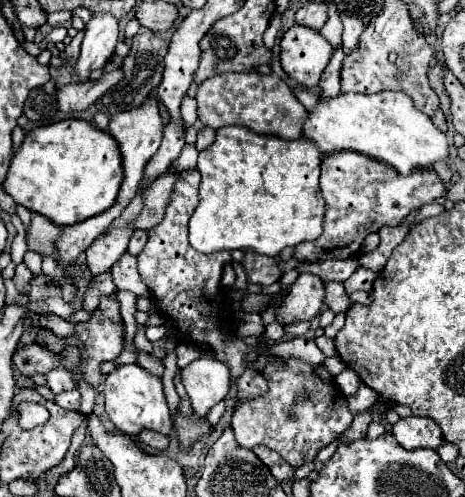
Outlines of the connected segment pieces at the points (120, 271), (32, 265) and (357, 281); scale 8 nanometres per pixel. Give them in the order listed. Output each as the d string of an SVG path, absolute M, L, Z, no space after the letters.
M126 253L122 255L122 259L118 259L118 263L112 265L112 277L114 277L114 285L120 291L130 291L136 297L148 295L148 287L142 283L138 271L136 271L136 257Z
M26 251L24 255L24 265L34 273L34 275L42 275L42 257L34 251Z
M358 267L350 279L346 279L344 287L346 287L346 293L350 295L352 291L358 291L358 289L364 289L364 291L370 291L372 289L372 283L376 279L376 273L372 269L366 269L366 267Z

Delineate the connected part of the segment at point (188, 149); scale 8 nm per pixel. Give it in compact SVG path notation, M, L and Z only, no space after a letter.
M186 145L186 147L182 149L182 155L180 155L178 163L174 163L174 167L178 167L180 171L194 169L194 167L196 167L196 159L198 159L198 149L196 149L196 145Z

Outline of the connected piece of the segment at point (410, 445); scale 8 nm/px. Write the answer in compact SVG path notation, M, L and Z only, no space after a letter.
M406 417L392 427L392 435L406 449L438 449L444 439L440 427L432 419L424 417Z

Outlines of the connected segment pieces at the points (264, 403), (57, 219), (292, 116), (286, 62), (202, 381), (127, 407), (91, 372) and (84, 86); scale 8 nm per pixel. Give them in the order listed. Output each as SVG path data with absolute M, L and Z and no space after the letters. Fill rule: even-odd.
M294 357L284 361L284 367L276 367L272 363L266 365L264 377L270 383L268 393L250 403L236 405L232 415L232 429L236 441L242 447L254 449L258 445L266 445L282 459L288 459L290 465L302 467L316 457L318 449L338 439L352 425L354 417L346 407L344 393L324 367L314 367ZM302 387L310 387L310 391L314 389L314 399L310 399L310 403L294 403L294 395L298 395Z
M64 119L52 125L36 127L24 137L20 151L12 157L4 189L16 203L28 207L34 213L46 215L58 225L76 225L108 211L116 203L122 179L122 153L118 141L108 131L102 131L88 121Z
M222 73L206 79L198 93L198 119L212 127L222 129L228 125L248 127L258 135L276 135L280 139L300 139L306 121L304 105L294 97L290 87L278 75L260 73Z
M292 25L280 41L282 69L302 87L316 87L332 55L332 45L314 29Z
M206 351L200 359L180 369L182 383L192 401L192 411L198 421L206 419L210 409L220 403L230 389L230 371L218 359L210 359Z
M118 365L104 379L104 397L106 397L106 413L110 421L128 435L138 435L140 429L154 429L162 435L168 435L172 429L172 419L168 413L166 397L162 391L162 381L154 379L148 371L142 371L138 365Z
M94 311L90 321L76 325L76 335L86 345L86 349L82 349L82 357L86 359L82 373L86 381L96 387L102 381L98 365L102 361L114 361L122 353L122 329L114 323L106 323L102 313Z
M116 69L112 73L104 73L100 81L88 81L88 83L70 83L56 89L56 103L58 111L84 111L88 109L96 99L100 99L114 83L122 79L122 71Z

